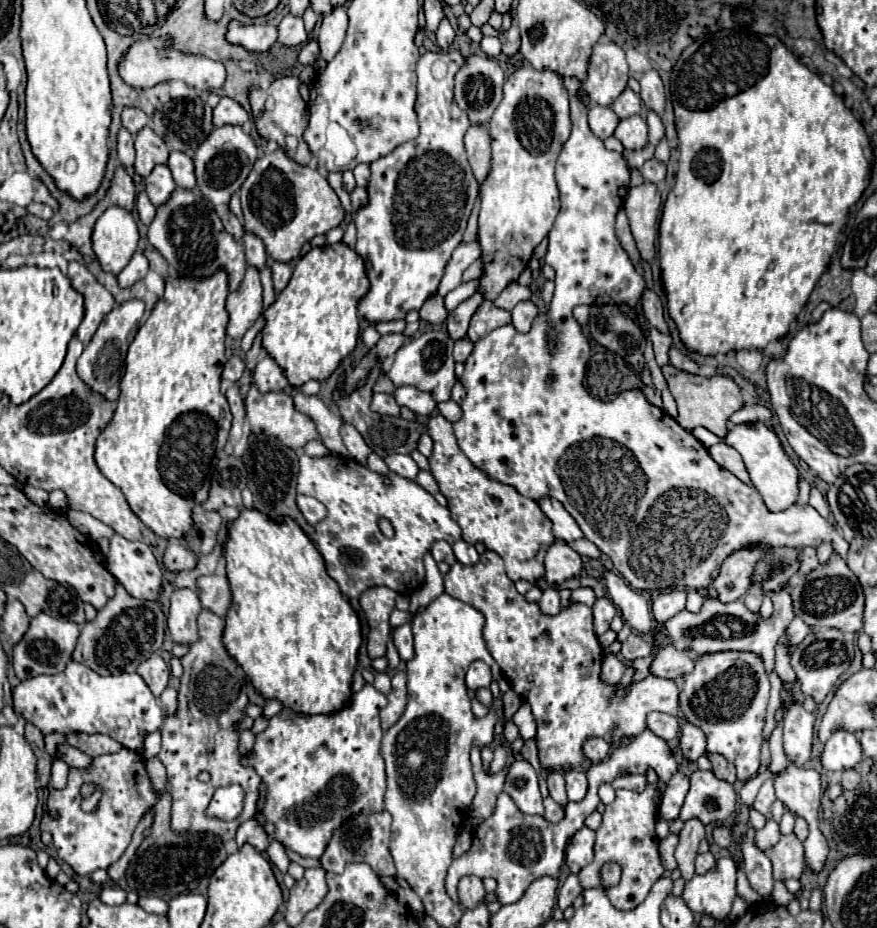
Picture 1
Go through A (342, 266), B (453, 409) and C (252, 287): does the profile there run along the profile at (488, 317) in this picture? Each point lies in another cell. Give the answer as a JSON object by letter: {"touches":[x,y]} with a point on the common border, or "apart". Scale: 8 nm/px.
{"A":"apart","B":"apart","C":"apart"}

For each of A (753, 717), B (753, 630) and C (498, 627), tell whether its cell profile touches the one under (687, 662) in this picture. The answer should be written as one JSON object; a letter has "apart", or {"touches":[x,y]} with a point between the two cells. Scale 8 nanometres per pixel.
{"A":{"touches":[693,669]},"B":{"touches":[682,648]},"C":{"touches":[664,678]}}

